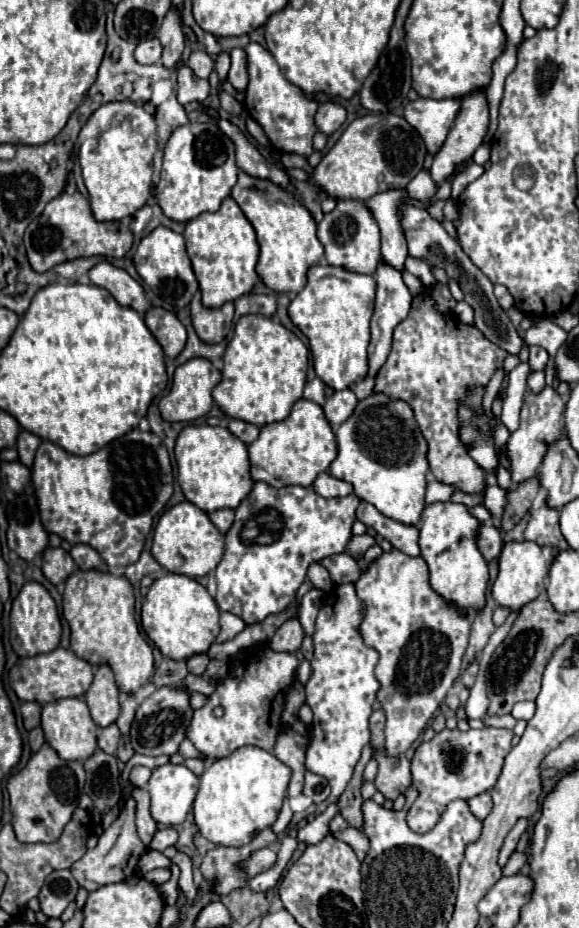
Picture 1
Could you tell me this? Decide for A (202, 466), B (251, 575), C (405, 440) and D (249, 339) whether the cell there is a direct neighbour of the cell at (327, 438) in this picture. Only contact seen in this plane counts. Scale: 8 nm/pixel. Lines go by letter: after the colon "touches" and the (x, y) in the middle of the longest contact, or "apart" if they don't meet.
A: touches (249, 466)
B: touches (283, 486)
C: touches (337, 449)
D: touches (286, 417)

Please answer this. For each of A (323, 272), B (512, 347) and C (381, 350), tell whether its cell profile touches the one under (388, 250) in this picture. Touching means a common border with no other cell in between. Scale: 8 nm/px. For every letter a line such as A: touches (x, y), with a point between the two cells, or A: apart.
A: apart
B: touches (402, 226)
C: touches (390, 265)

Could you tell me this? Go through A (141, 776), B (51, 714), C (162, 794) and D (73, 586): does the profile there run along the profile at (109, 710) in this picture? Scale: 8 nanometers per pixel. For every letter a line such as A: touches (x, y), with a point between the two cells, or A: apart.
A: apart
B: touches (89, 713)
C: apart
D: touches (113, 675)

